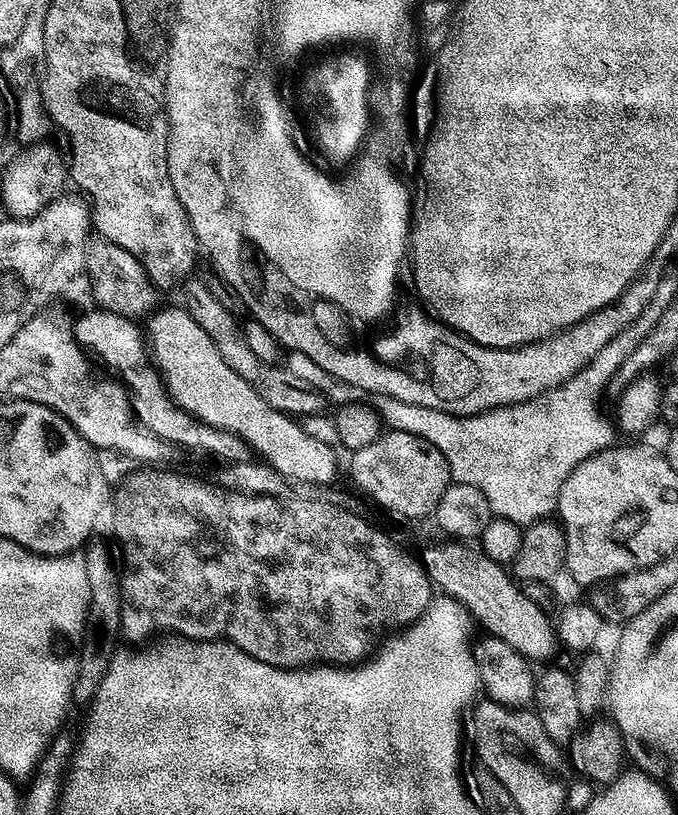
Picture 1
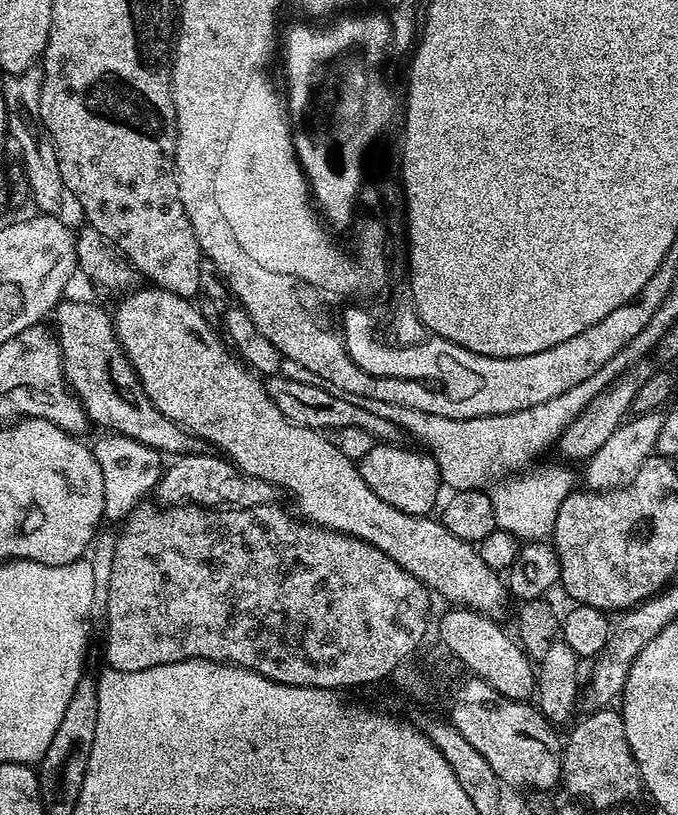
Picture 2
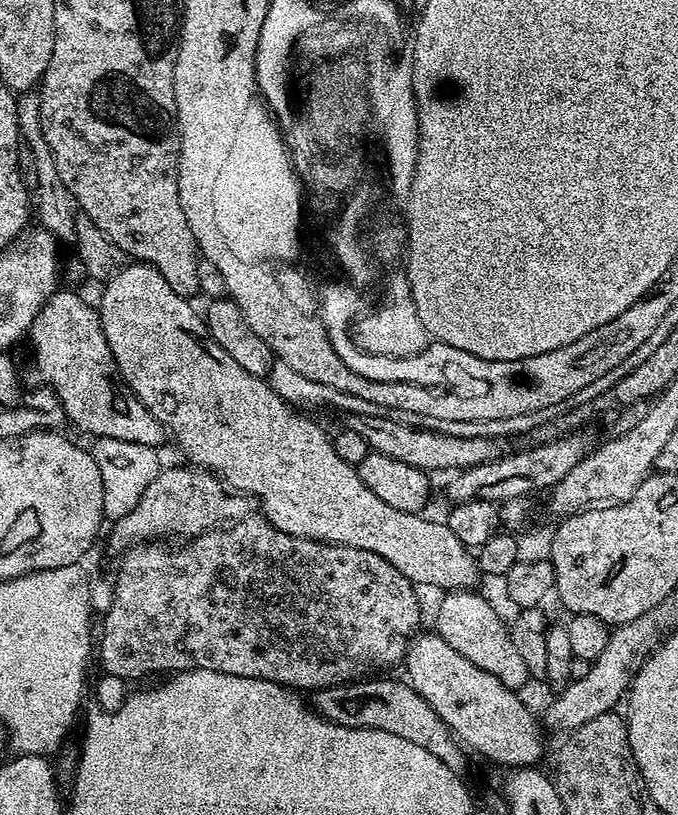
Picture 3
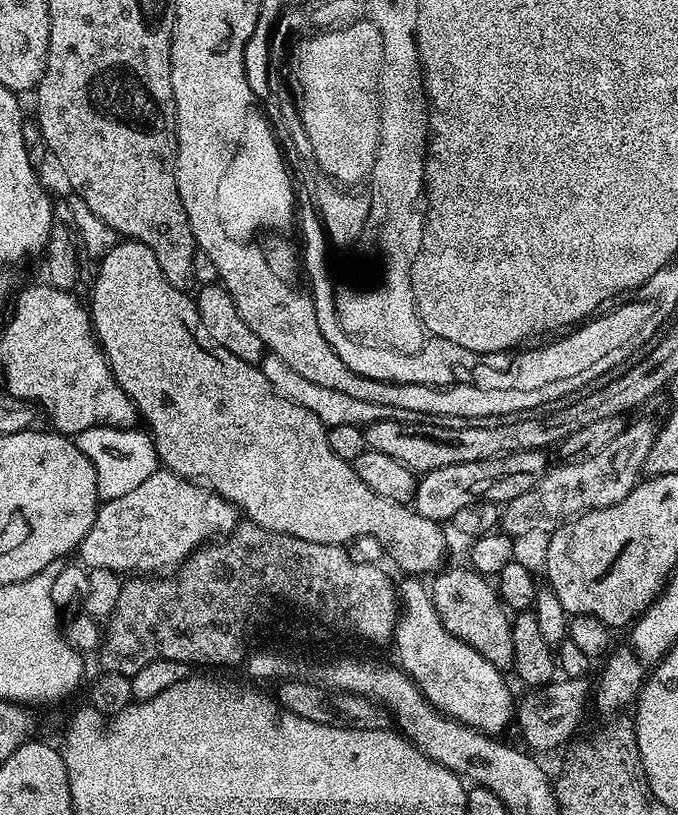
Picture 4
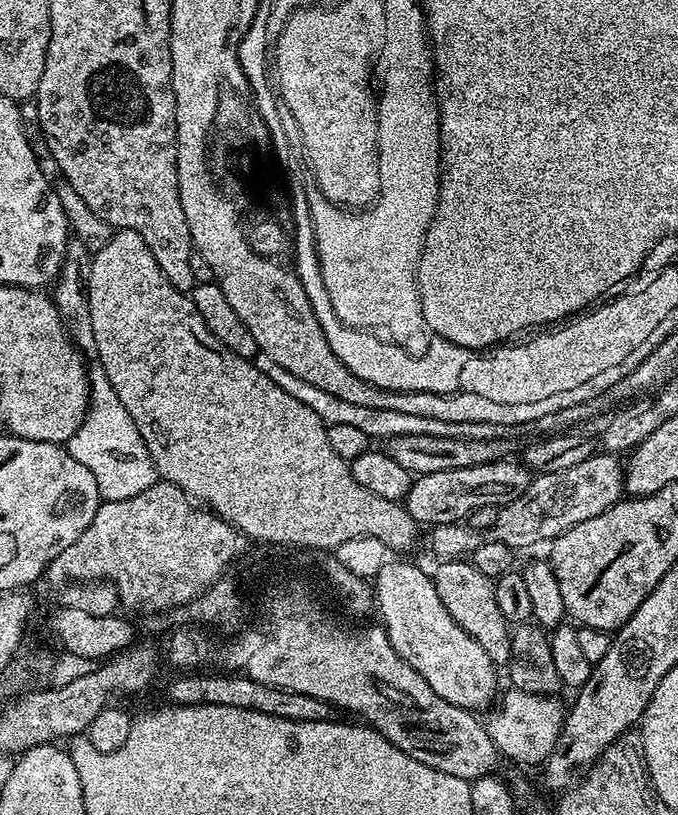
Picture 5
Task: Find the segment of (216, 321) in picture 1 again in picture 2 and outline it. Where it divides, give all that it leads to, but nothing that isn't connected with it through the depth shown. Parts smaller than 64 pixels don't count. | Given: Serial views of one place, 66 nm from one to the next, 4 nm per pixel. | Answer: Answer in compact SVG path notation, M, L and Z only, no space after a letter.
M277 374L265 381L265 388L268 397L292 424L323 432L337 432L344 428L358 428L366 430L366 434L370 434L373 441L382 444L401 443L402 433L394 422L389 422L387 418L377 418L377 416L370 414L367 410L362 410L362 406L358 406L355 399L332 391L323 385L314 382L308 384L293 381Z

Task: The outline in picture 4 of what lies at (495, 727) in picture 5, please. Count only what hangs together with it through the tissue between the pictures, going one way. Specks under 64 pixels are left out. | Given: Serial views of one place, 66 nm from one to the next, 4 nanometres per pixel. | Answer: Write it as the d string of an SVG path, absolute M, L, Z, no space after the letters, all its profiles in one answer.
M556 678L550 684L536 686L525 692L528 693L521 700L519 697L515 705L514 724L515 727L520 727L521 738L533 748L529 749L541 754L540 752L548 752L559 744L567 745L577 735L575 732L580 715L583 714L584 707L590 704L589 681L584 678Z

